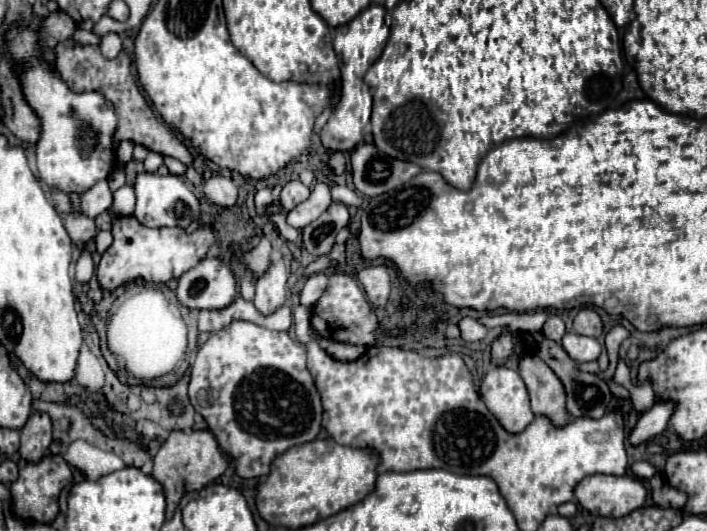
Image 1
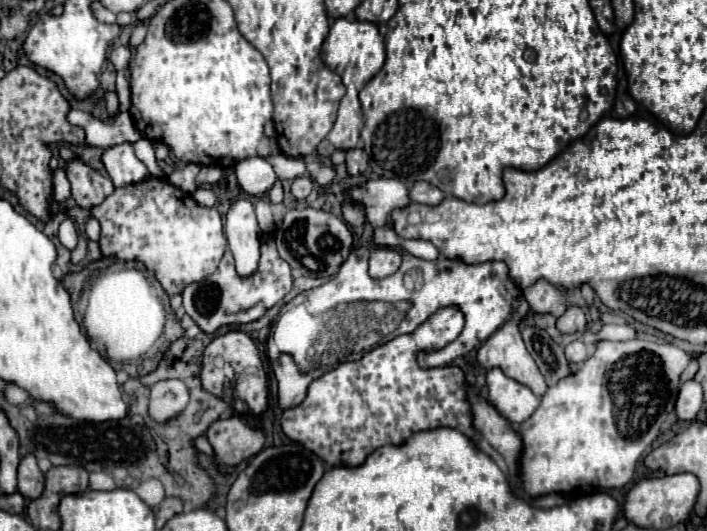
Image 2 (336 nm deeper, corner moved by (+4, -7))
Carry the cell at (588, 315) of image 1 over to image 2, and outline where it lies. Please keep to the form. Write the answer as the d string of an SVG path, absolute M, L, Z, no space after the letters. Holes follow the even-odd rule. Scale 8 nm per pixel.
M570 305L562 317L558 317L556 327L560 333L582 333L586 329L586 315L580 307Z

